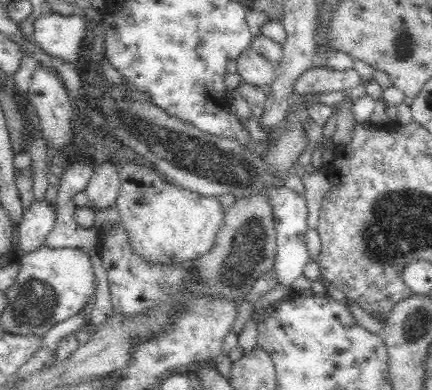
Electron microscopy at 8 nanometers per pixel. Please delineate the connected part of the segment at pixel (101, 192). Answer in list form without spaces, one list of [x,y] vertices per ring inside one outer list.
[[[105,161],[98,165],[85,187],[86,196],[96,209],[107,209],[117,203],[120,189],[120,176],[117,167]]]

